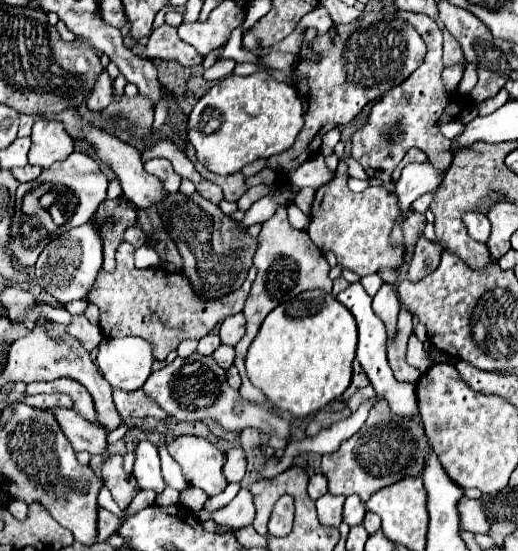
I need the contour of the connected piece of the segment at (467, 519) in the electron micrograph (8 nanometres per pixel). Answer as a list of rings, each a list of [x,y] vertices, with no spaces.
[[[463,497],[459,501],[459,513],[463,517],[463,529],[471,533],[489,533],[491,523],[485,515],[483,501],[475,501],[469,497]]]

